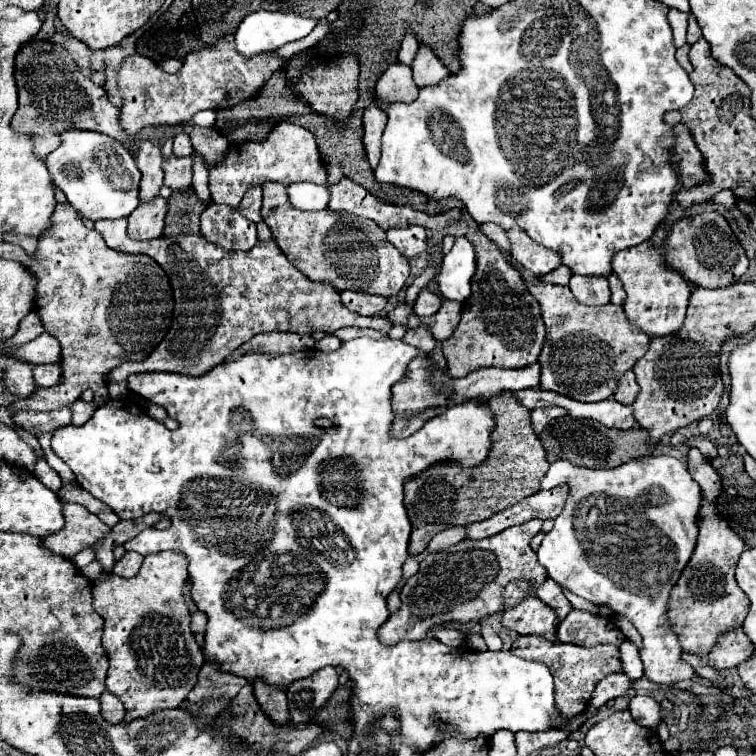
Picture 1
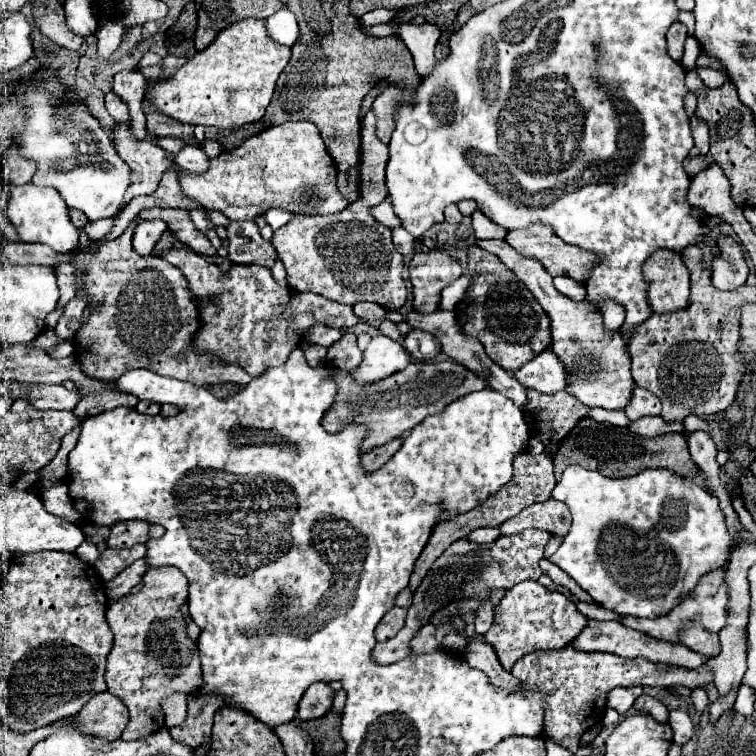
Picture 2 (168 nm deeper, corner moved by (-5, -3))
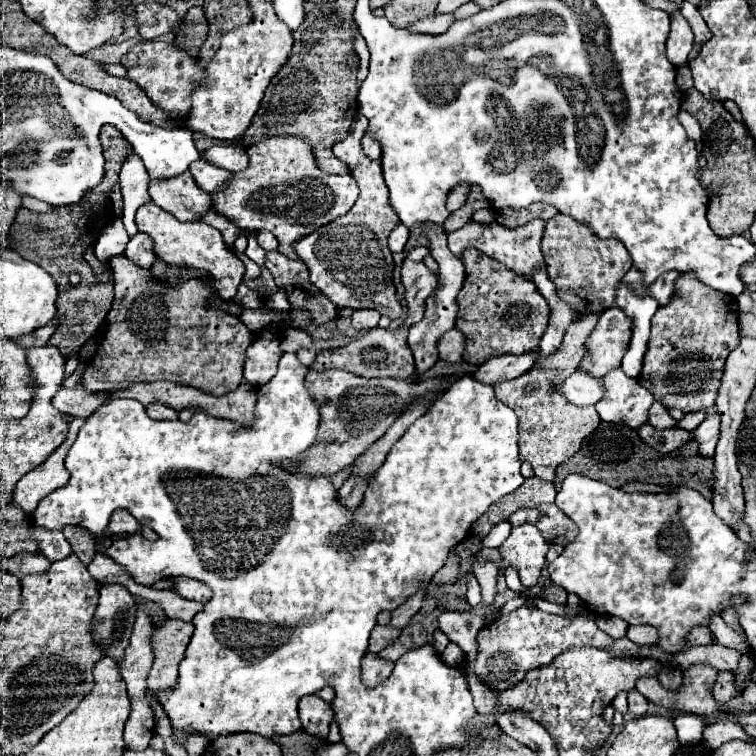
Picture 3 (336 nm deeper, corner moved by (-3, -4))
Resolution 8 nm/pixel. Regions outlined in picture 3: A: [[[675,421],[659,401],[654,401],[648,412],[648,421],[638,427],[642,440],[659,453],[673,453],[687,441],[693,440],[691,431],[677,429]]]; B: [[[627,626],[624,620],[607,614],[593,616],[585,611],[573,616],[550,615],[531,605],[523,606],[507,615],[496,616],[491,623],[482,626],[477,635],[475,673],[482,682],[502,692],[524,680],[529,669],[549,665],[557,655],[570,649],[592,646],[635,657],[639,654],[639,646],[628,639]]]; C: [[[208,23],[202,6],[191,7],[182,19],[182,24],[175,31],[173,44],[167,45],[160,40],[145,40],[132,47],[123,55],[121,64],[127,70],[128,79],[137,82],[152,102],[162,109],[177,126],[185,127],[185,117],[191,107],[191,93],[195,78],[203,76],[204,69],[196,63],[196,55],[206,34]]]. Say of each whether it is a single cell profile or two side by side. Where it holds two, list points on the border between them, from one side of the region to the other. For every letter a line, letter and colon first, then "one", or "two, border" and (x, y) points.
A: two, border (647, 422), (660, 429), (675, 426)
B: two, border (595, 616), (595, 623), (614, 638), (626, 636)
C: two, border (173, 45), (182, 48), (195, 57)

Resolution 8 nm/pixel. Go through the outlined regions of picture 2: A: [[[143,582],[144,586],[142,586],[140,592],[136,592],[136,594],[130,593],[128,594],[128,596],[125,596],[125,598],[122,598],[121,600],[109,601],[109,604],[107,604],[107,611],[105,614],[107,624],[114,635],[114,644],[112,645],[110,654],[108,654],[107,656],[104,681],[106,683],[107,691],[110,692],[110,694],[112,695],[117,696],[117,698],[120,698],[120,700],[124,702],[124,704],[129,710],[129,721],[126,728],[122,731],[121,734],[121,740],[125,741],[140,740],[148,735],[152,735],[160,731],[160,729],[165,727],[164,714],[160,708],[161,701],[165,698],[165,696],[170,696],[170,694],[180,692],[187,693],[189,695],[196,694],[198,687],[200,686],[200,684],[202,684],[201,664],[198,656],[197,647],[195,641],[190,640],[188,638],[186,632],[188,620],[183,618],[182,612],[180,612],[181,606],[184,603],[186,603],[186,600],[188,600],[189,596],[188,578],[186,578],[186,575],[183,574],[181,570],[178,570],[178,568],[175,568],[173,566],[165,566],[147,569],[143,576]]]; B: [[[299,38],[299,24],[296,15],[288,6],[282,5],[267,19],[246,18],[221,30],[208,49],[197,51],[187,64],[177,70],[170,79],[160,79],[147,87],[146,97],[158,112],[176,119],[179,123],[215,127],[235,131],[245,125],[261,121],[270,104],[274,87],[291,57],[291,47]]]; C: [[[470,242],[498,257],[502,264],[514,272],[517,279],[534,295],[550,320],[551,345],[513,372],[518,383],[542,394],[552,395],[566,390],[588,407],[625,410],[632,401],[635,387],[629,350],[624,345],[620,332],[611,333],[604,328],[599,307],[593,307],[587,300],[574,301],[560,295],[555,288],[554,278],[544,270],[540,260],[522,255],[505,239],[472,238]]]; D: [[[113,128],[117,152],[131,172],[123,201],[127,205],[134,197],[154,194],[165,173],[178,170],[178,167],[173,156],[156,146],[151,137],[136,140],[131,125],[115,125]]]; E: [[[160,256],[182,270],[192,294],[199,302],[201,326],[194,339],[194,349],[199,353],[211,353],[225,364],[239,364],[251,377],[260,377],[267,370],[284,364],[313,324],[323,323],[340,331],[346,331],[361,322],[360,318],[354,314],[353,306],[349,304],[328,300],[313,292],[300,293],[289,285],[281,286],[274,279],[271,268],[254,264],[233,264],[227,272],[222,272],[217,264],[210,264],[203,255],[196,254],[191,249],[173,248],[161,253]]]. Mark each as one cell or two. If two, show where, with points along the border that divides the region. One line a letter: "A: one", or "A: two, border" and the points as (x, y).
A: one
B: two, border (266, 19), (265, 26), (268, 34), (279, 43), (290, 47)
C: two, border (551, 344), (553, 352), (568, 372), (570, 382), (567, 389)
D: one
E: one

